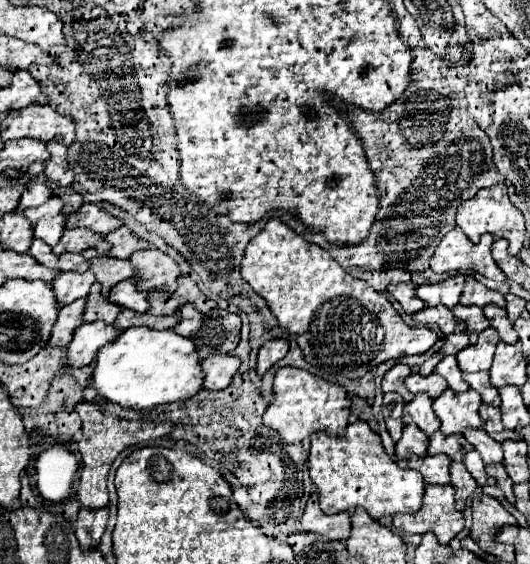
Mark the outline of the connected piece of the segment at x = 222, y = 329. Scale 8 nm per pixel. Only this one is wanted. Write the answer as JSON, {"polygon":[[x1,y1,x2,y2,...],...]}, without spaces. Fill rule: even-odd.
{"polygon":[[192,306,180,308,178,314,182,316,182,322,176,324,174,330,186,338,196,340,202,360,210,354,230,354,240,342,242,320,238,314,230,314,222,308,202,314]]}

